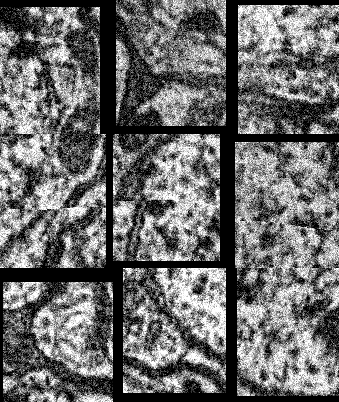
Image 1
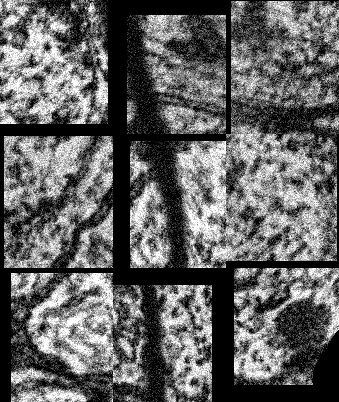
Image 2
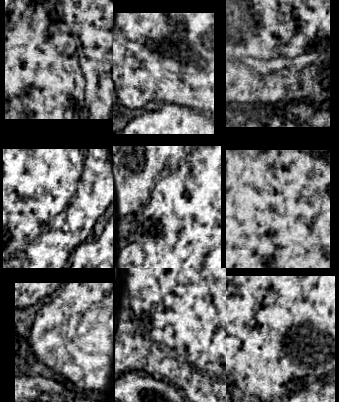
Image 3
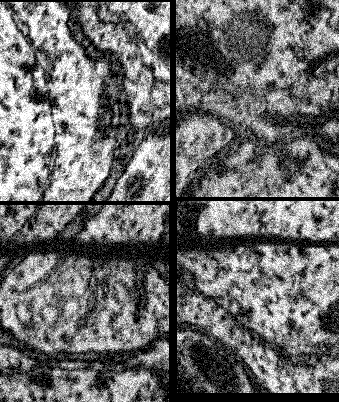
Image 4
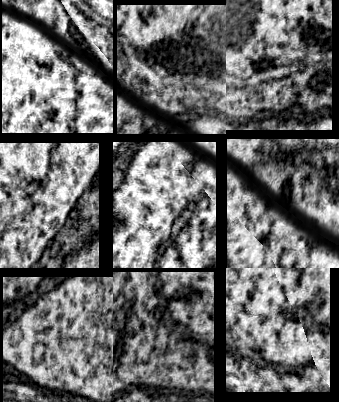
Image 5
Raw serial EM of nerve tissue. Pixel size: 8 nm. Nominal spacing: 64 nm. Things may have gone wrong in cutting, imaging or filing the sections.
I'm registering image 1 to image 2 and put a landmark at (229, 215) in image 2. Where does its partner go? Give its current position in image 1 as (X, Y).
(252, 212)

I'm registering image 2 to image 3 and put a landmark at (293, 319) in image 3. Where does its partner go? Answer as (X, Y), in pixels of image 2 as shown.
(292, 302)

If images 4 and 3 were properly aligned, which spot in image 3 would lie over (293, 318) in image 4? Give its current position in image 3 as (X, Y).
(253, 349)

